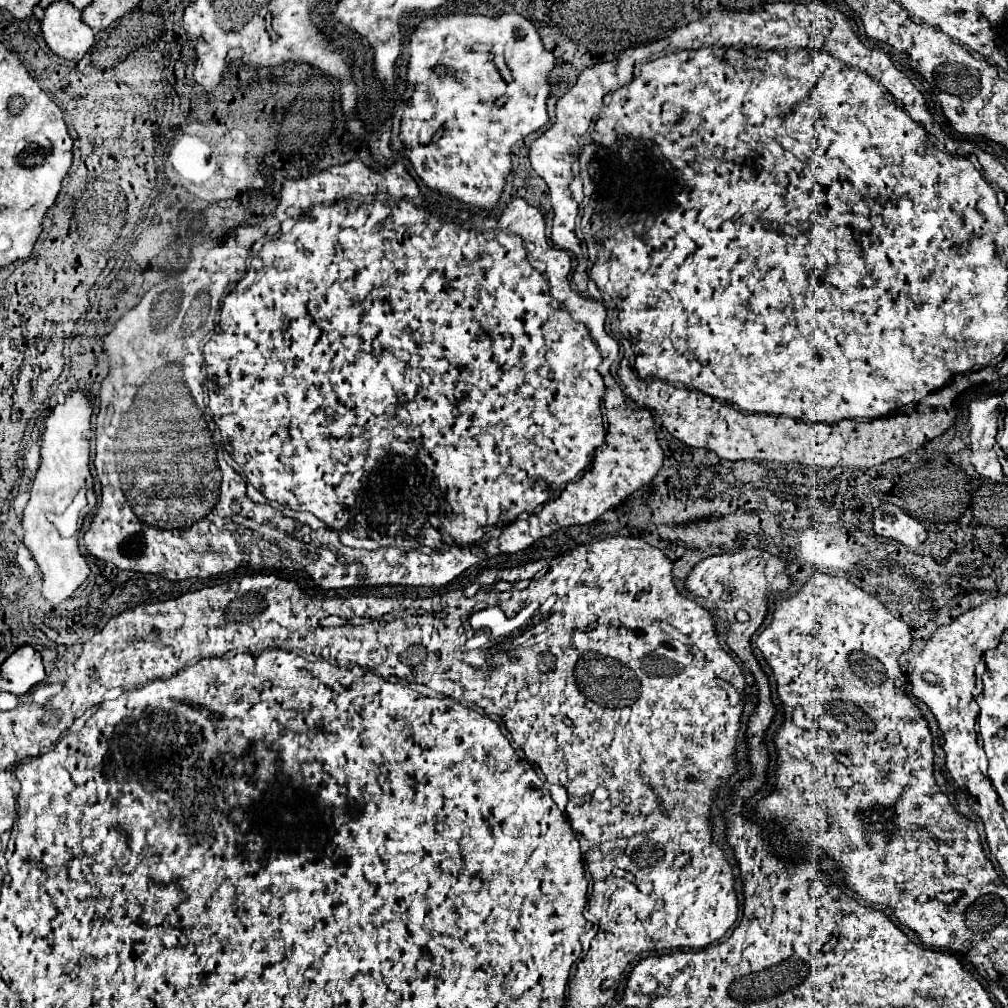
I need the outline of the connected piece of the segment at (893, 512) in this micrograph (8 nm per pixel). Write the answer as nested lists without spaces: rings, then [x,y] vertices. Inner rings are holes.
[[[882,503],[874,509],[872,525],[876,535],[898,541],[910,549],[918,549],[928,539],[926,527],[892,503]]]

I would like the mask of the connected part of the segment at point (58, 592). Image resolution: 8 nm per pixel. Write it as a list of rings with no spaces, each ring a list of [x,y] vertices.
[[[72,391],[66,403],[56,405],[54,411],[48,415],[44,429],[42,429],[42,443],[40,443],[40,467],[36,471],[30,501],[24,507],[22,529],[24,529],[24,545],[30,549],[32,559],[38,563],[40,571],[44,573],[42,583],[42,597],[50,605],[60,605],[88,579],[90,567],[78,549],[78,537],[64,539],[58,535],[56,527],[48,521],[48,513],[62,513],[80,489],[92,491],[92,475],[90,475],[90,415],[92,407],[82,391]]]

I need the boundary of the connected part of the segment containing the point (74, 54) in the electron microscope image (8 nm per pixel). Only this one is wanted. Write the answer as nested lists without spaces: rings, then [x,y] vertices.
[[[54,1],[42,19],[46,45],[64,59],[82,59],[94,43],[94,31],[80,19],[80,11],[68,1]]]

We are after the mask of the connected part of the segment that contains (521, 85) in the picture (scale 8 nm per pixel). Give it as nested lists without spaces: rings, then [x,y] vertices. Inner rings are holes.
[[[504,13],[500,17],[484,17],[484,15],[448,15],[448,17],[428,17],[424,19],[418,29],[412,33],[412,41],[410,41],[412,49],[410,49],[410,65],[408,65],[408,79],[410,83],[414,83],[414,95],[410,99],[410,103],[406,105],[404,113],[402,113],[402,131],[400,131],[400,137],[402,141],[406,143],[406,159],[412,161],[412,167],[416,171],[416,175],[424,181],[424,185],[428,189],[434,189],[438,191],[440,195],[446,195],[446,197],[452,197],[464,205],[472,205],[472,207],[478,207],[478,209],[484,209],[484,211],[492,211],[496,205],[498,205],[498,199],[502,195],[502,189],[504,189],[504,183],[506,179],[510,177],[512,173],[512,163],[510,163],[510,149],[514,143],[522,141],[526,135],[538,131],[540,127],[544,127],[548,123],[548,111],[546,111],[546,99],[550,95],[550,83],[548,83],[548,77],[554,69],[554,53],[548,51],[538,35],[538,29],[524,17],[520,17],[518,13]],[[496,55],[502,55],[506,59],[506,65],[510,67],[512,71],[512,83],[508,83],[498,65],[494,63],[494,57]]]

